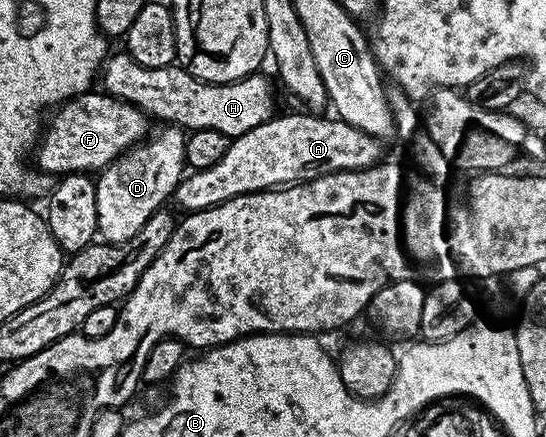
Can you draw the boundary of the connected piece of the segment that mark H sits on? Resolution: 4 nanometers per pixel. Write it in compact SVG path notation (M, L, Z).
M128 53L120 54L110 54L103 64L104 90L108 94L114 95L116 99L122 99L135 105L140 111L145 112L146 116L152 117L154 120L156 120L155 118L162 119L162 124L176 125L189 131L215 129L224 135L236 137L255 129L255 125L263 125L275 114L273 87L261 76L261 73L237 79L234 83L204 83L203 80L196 79L190 71L186 71L180 65L151 69L147 65L139 65L139 61L135 61Z

